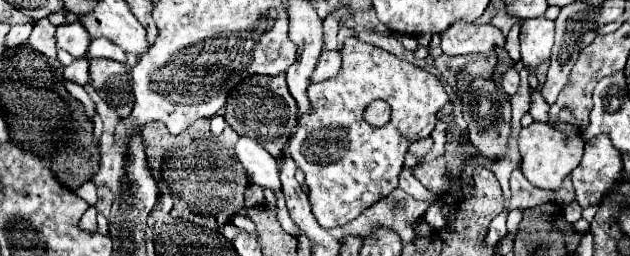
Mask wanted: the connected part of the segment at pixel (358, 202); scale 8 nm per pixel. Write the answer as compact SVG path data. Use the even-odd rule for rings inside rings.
M348 38L340 54L342 54L342 70L330 80L308 86L312 112L306 114L306 118L302 118L294 138L288 144L288 152L292 160L306 174L312 214L322 228L346 224L352 218L356 218L362 210L366 210L380 198L388 196L398 186L398 174L404 164L406 146L418 138L430 136L438 120L436 118L438 110L450 102L442 82L434 74L406 60L400 60L382 48L370 46L358 38ZM378 98L392 106L392 118L388 126L372 128L370 124L364 122L362 114L364 108Z

